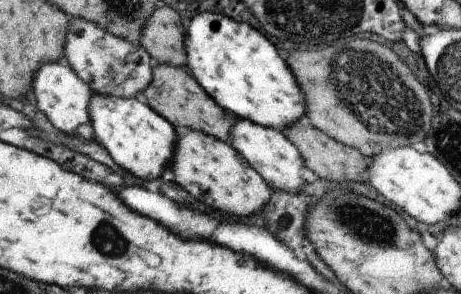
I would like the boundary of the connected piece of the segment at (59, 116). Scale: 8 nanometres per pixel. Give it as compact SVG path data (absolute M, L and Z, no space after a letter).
M48 61L42 65L34 79L34 95L29 101L36 103L36 107L42 111L48 122L52 123L58 131L66 133L68 137L80 137L78 127L80 125L90 125L90 115L88 115L88 105L93 92L91 88L80 80L80 77L65 63L60 61Z

